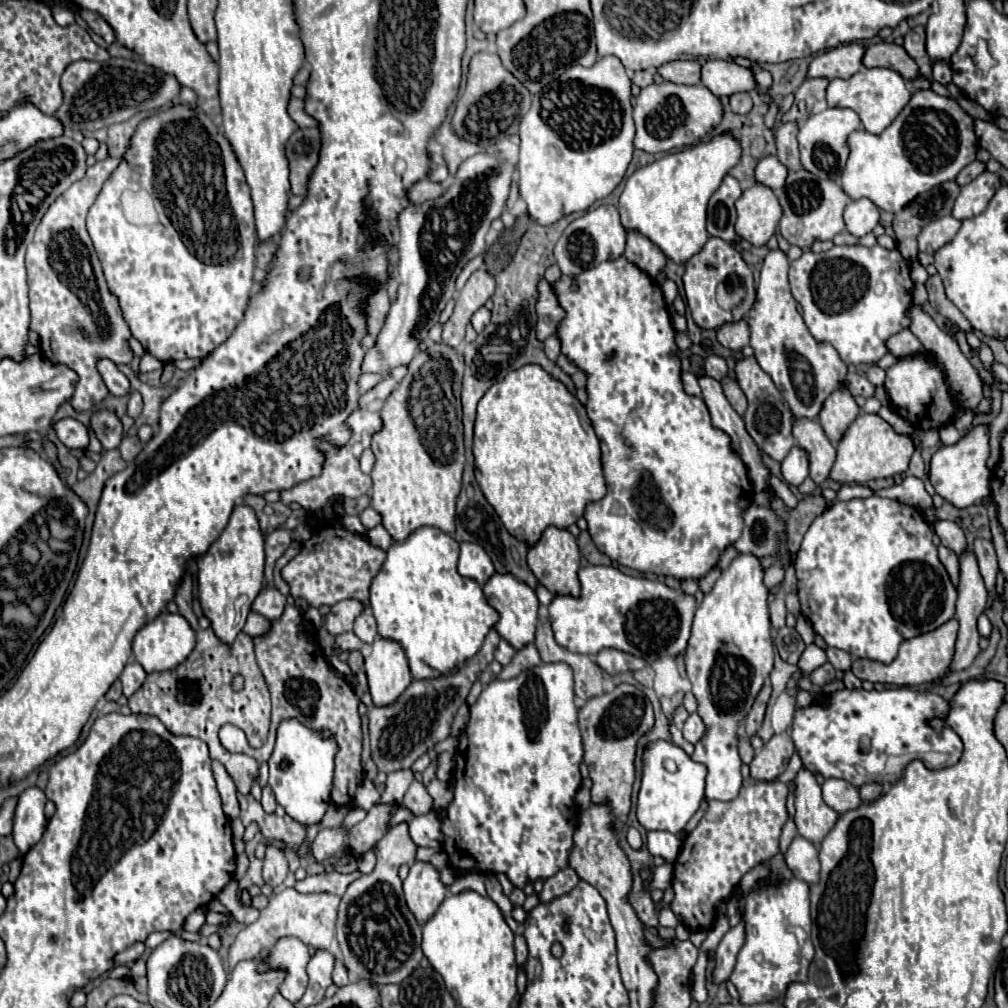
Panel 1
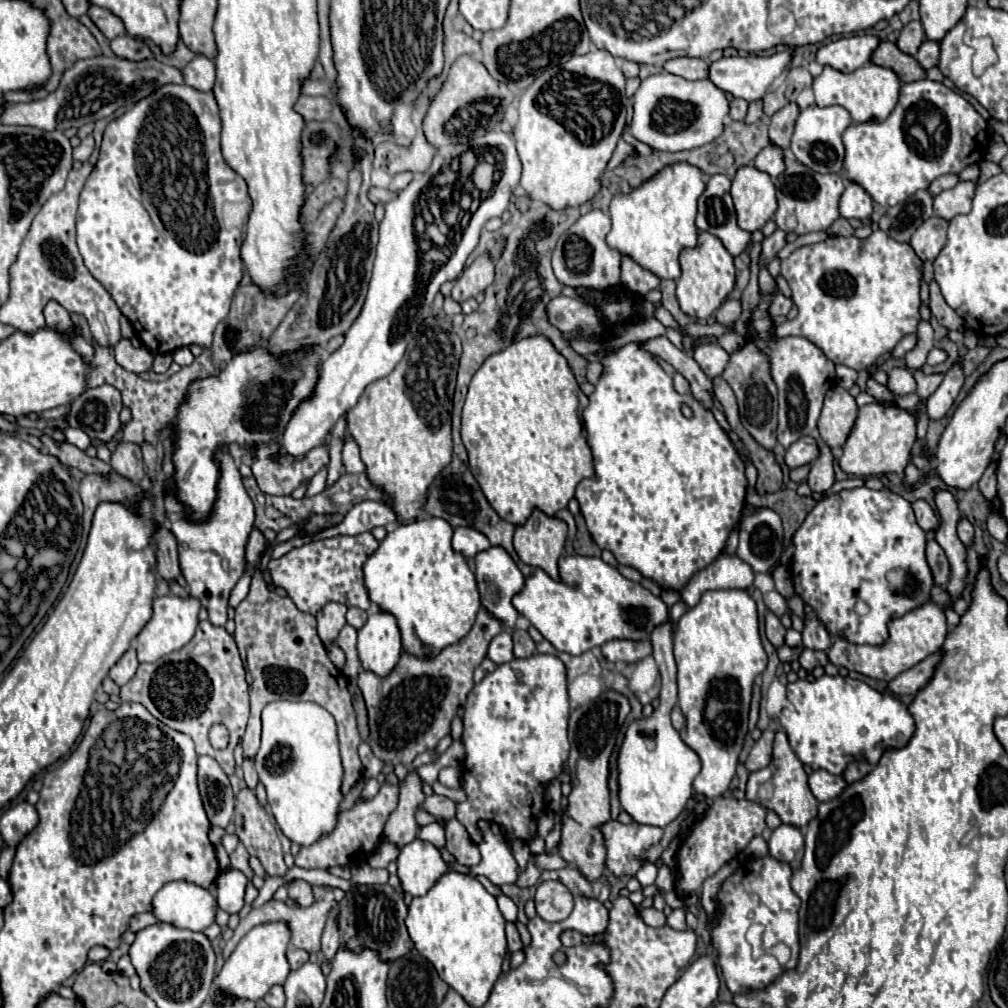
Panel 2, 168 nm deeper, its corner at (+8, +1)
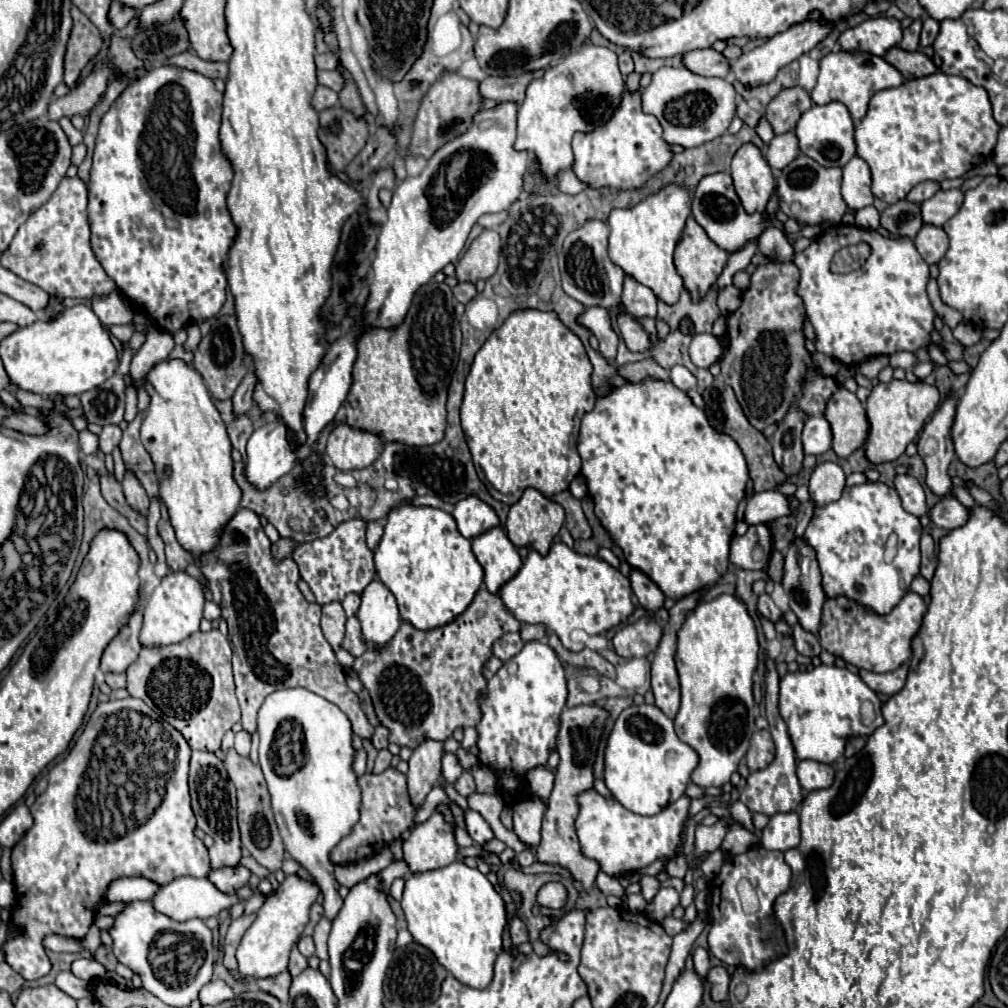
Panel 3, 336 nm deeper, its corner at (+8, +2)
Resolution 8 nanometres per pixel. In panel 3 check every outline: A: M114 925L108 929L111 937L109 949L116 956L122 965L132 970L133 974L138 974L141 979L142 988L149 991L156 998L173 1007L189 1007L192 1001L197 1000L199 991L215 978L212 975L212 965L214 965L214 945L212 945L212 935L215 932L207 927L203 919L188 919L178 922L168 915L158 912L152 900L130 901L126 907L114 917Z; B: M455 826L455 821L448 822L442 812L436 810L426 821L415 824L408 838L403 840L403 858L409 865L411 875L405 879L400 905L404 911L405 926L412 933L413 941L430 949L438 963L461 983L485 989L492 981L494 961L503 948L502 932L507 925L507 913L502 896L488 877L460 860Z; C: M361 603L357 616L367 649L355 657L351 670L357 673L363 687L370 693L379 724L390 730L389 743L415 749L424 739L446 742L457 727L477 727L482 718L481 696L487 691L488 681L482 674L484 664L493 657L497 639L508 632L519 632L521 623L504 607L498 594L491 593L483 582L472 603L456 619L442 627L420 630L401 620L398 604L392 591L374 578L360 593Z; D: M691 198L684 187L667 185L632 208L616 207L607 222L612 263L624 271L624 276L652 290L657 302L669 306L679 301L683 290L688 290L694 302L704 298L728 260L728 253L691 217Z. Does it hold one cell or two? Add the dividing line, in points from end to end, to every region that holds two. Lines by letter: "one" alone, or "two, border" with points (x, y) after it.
A: one
B: two, border (459, 859), (438, 868), (411, 873)
C: two, border (401, 620), (399, 626), (384, 646), (367, 647)
D: two, border (690, 215), (685, 220), (683, 230), (675, 243), (672, 253), (675, 271), (685, 289)

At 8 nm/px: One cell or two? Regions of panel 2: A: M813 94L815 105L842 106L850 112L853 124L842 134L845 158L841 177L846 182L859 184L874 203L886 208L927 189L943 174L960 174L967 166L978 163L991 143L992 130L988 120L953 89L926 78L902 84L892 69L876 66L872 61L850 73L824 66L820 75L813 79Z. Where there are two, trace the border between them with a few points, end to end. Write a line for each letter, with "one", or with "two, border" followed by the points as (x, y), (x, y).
A: two, border (902, 84), (895, 106), (883, 120), (879, 122), (870, 120), (864, 123), (853, 123)

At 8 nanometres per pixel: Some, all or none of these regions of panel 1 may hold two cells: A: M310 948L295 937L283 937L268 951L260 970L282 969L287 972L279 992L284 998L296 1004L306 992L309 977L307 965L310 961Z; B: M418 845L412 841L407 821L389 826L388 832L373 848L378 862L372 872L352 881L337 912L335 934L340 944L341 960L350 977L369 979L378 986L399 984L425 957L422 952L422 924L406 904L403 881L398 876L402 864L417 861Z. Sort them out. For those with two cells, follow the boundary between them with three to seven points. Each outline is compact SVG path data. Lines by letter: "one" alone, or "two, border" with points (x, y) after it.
A: one
B: one

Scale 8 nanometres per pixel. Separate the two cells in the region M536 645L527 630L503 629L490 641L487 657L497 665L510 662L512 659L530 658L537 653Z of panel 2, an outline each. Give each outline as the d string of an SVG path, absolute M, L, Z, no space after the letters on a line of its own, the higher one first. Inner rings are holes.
M503 629L500 634L490 641L487 657L497 665L510 662L514 659L511 630Z
M527 630L511 631L513 638L514 659L530 658L537 653L536 642L530 638Z

